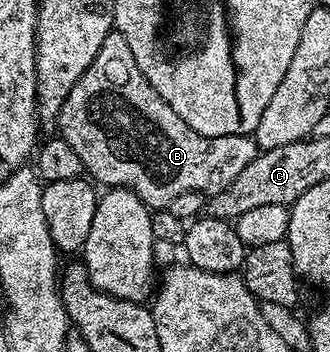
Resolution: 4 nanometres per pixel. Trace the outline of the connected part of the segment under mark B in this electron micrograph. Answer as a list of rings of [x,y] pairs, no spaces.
[[[116,31],[103,39],[99,55],[71,87],[56,128],[83,159],[85,173],[98,186],[129,189],[154,210],[166,208],[184,193],[212,195],[223,191],[259,152],[252,136],[208,137],[187,127],[147,83],[127,39]]]

